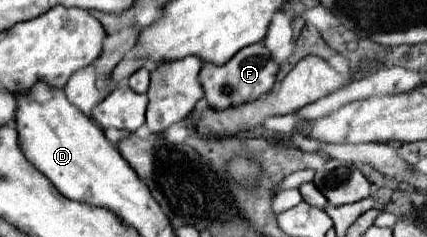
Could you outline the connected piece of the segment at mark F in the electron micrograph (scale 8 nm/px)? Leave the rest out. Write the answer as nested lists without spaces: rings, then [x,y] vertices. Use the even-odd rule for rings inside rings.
[[[253,43],[245,49],[241,49],[237,55],[233,55],[227,63],[215,65],[215,63],[205,63],[199,79],[205,89],[205,99],[207,105],[213,109],[225,109],[229,105],[239,105],[245,101],[253,101],[273,89],[275,75],[279,71],[279,63],[273,59],[265,43]]]

